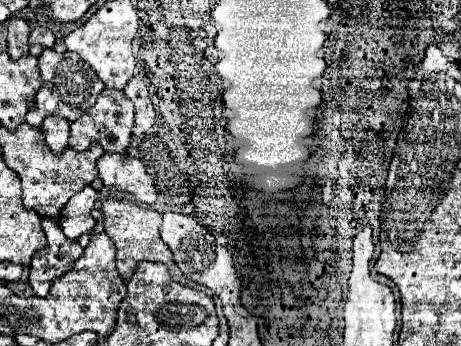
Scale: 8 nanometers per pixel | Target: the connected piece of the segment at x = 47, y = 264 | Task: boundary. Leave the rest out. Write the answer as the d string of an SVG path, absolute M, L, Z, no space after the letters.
M42 218L42 228L48 238L48 246L34 254L30 266L30 284L36 296L48 296L48 290L56 278L64 272L70 272L72 264L80 258L82 246L74 240L68 240L62 234L60 224L50 218Z

